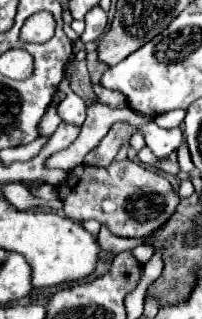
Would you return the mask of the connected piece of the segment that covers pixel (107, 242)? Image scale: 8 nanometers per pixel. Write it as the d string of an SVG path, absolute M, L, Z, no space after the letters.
M101 226L100 235L98 236L98 243L100 244L101 249L111 252L114 255L118 255L126 250L134 249L143 242L144 237L122 238L114 236L105 226Z

